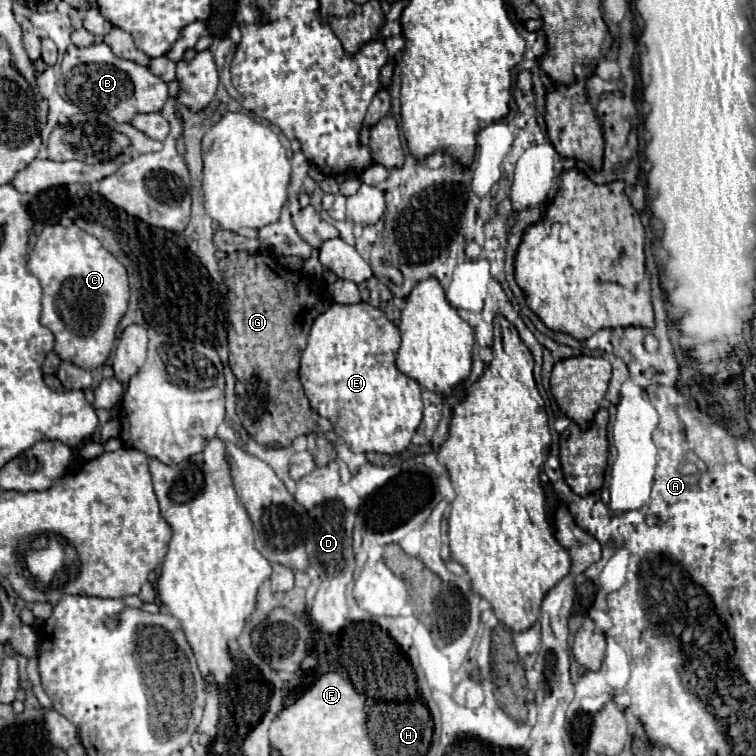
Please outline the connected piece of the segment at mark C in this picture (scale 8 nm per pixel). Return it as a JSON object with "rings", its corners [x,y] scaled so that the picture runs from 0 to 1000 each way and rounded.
{"rings":[[[89,284],[77,296],[58,298],[57,304],[37,339],[37,360],[53,370],[58,384],[53,426],[71,442],[71,466],[79,476],[116,489],[132,487],[146,471],[156,426],[169,410],[168,357],[130,315],[106,304]]]}

